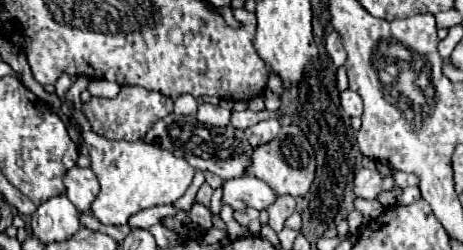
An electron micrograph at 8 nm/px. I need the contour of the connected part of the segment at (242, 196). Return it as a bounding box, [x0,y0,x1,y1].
[223,176,275,210]

